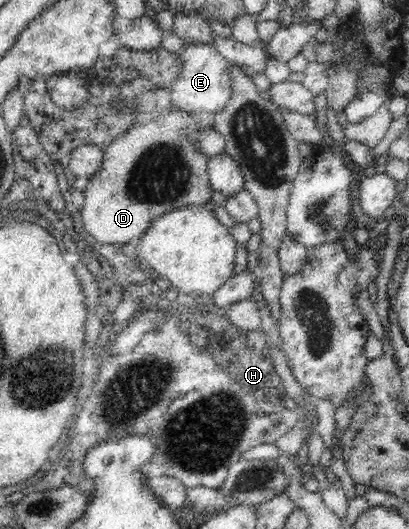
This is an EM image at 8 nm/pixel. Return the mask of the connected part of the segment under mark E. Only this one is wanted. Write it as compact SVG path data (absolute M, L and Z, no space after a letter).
M206 43L182 47L179 55L183 66L170 90L171 105L188 113L218 113L224 109L232 95L230 63L217 50Z

